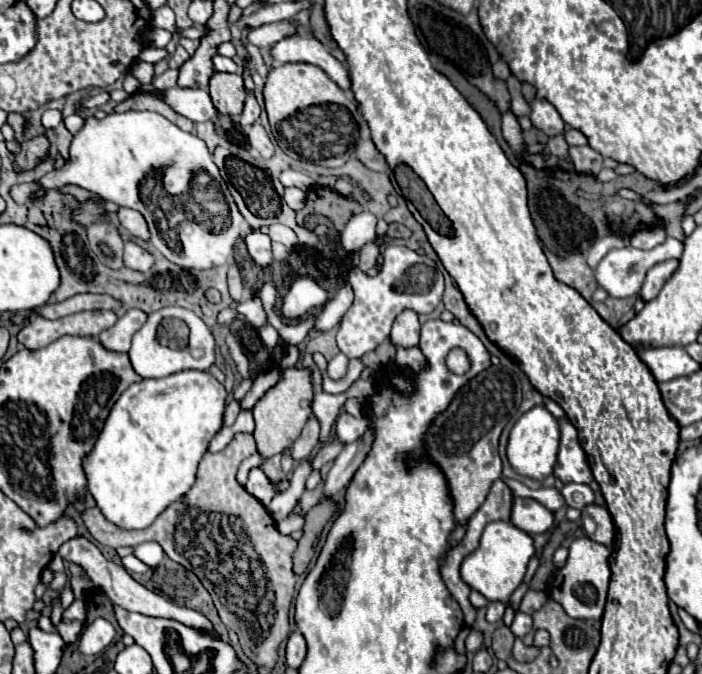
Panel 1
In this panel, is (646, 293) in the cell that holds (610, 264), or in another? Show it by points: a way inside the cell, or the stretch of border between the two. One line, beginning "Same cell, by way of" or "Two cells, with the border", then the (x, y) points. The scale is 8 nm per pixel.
Two cells, with the border (639, 295), (650, 268), (666, 260), (679, 259)

